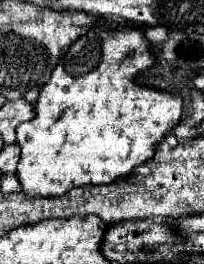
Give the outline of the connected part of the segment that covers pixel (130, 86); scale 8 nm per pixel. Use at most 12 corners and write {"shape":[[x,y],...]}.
{"shape":[[94,24],[16,130],[26,196],[150,160],[182,94],[140,28]]}

